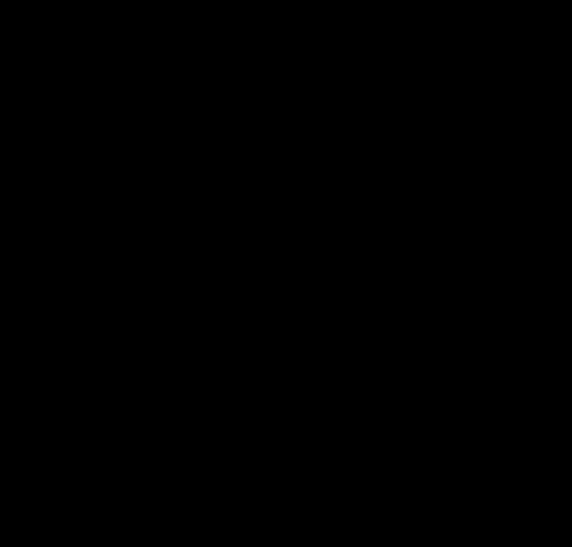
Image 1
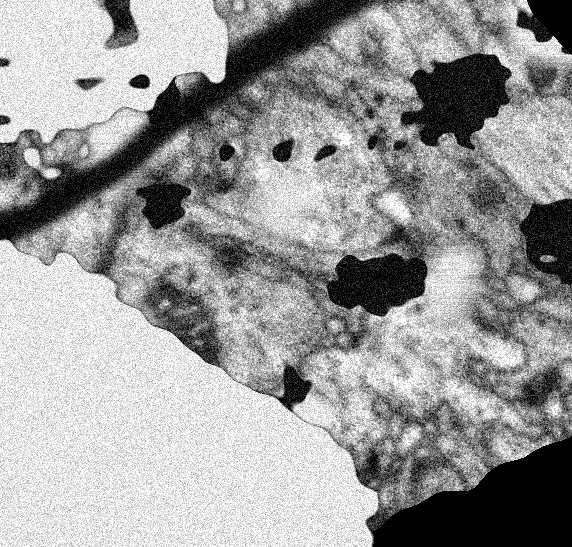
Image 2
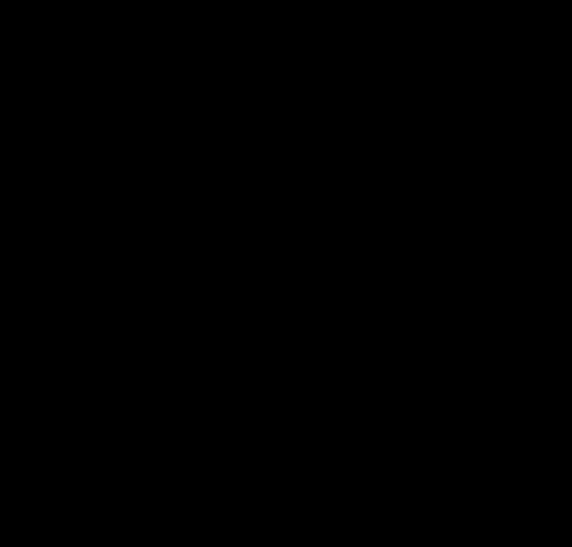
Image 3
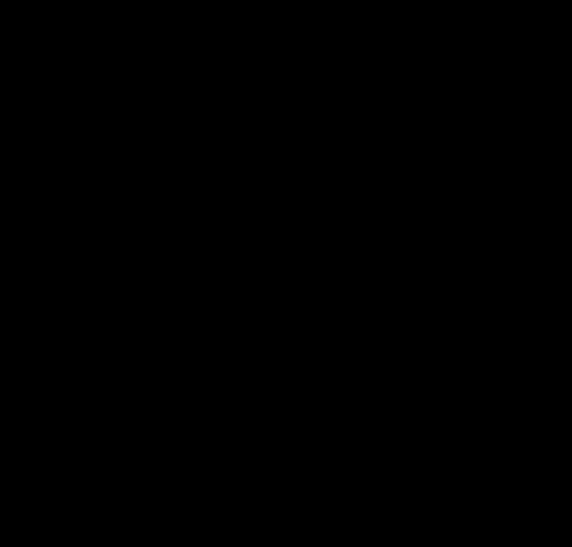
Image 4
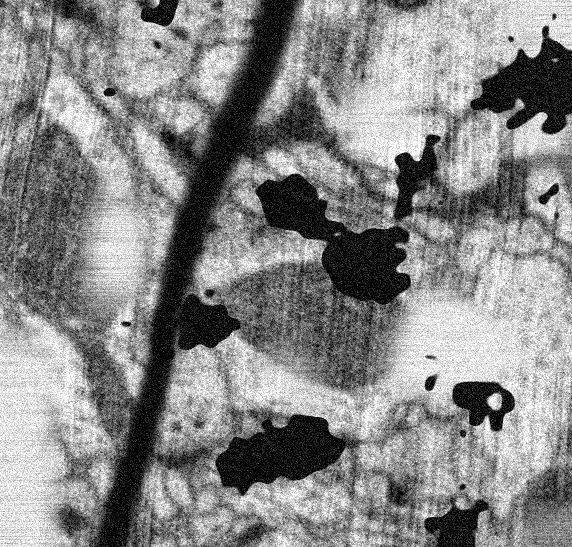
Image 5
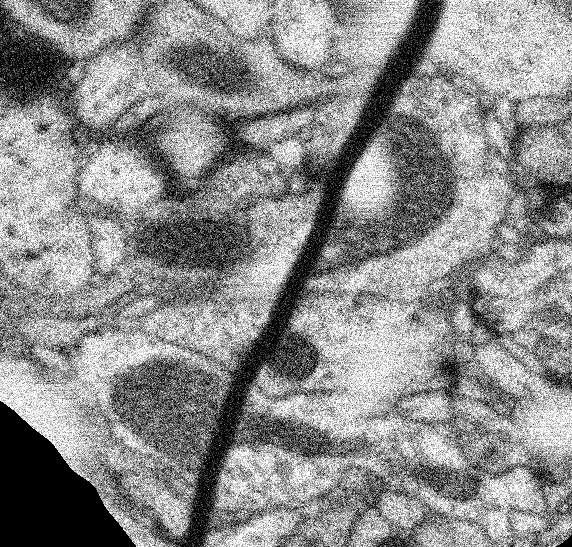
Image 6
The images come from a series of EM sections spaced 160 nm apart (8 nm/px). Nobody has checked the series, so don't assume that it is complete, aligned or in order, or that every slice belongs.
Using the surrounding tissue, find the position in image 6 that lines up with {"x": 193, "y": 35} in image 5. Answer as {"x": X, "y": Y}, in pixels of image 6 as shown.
{"x": 47, "y": 216}

